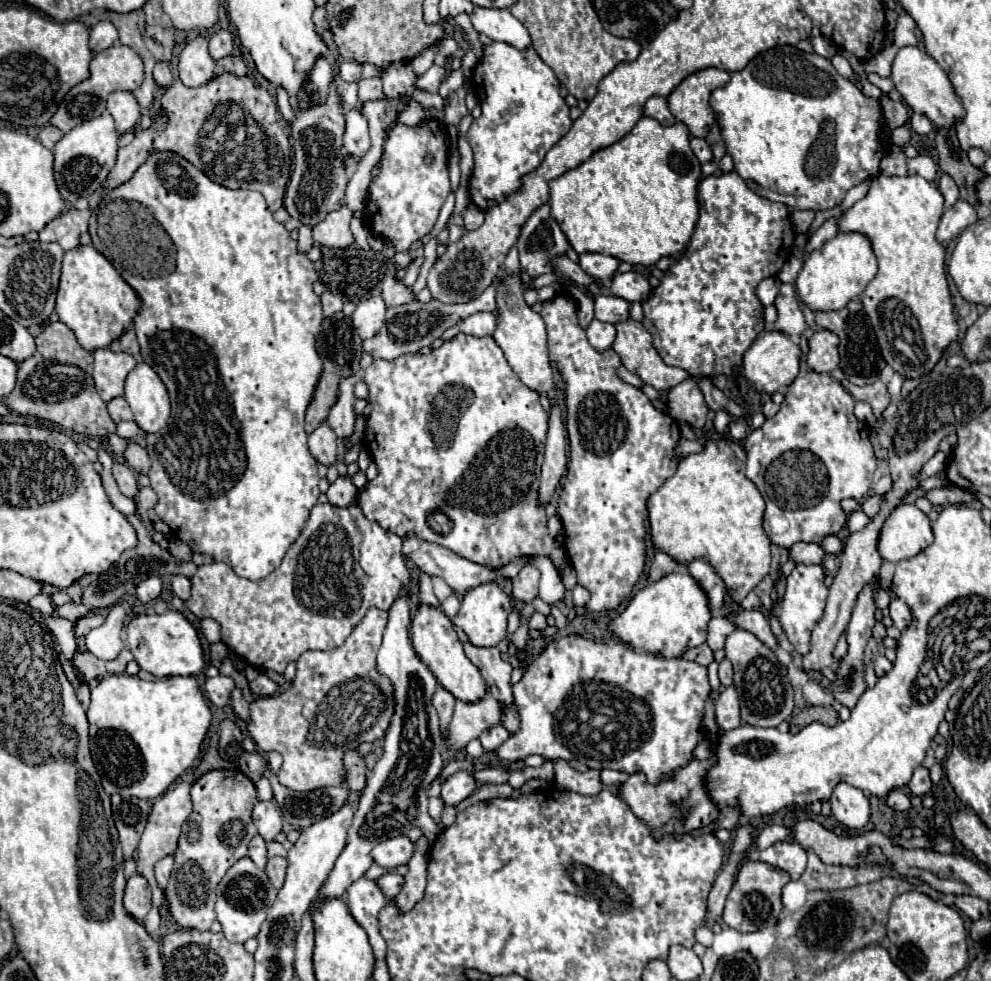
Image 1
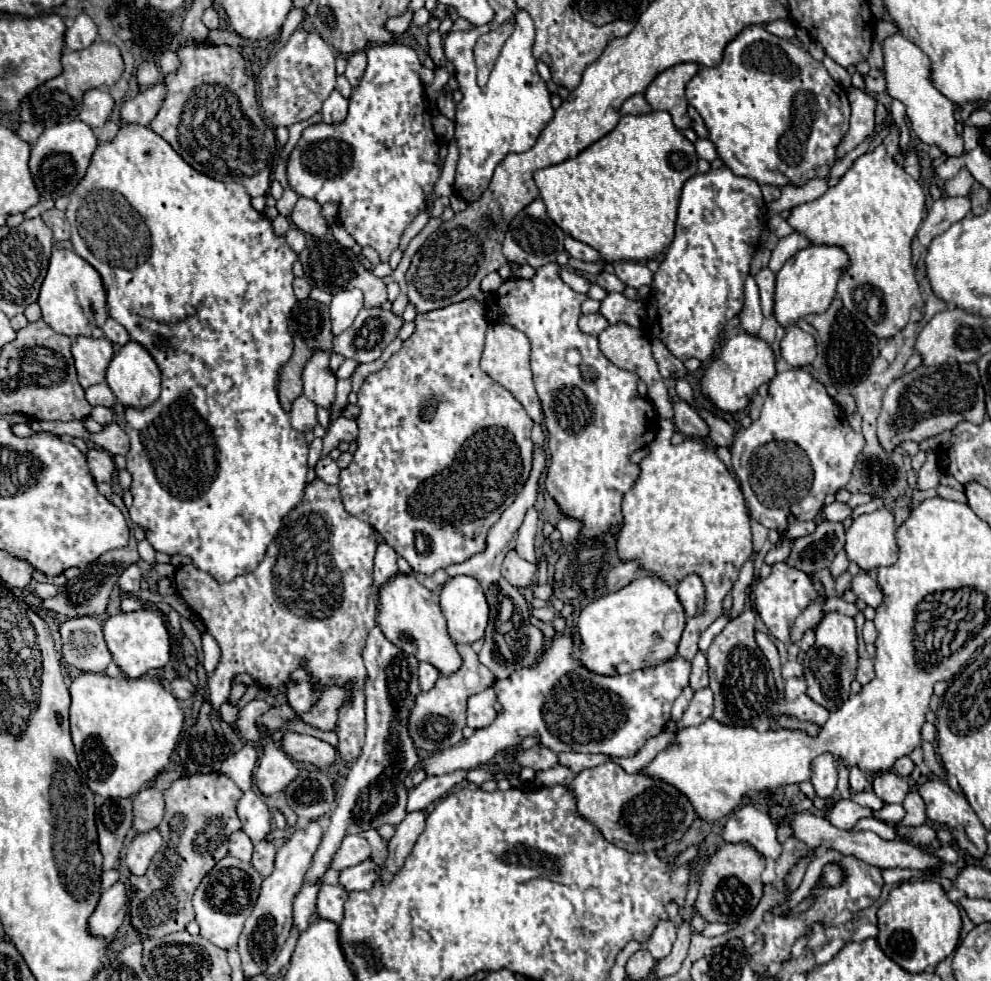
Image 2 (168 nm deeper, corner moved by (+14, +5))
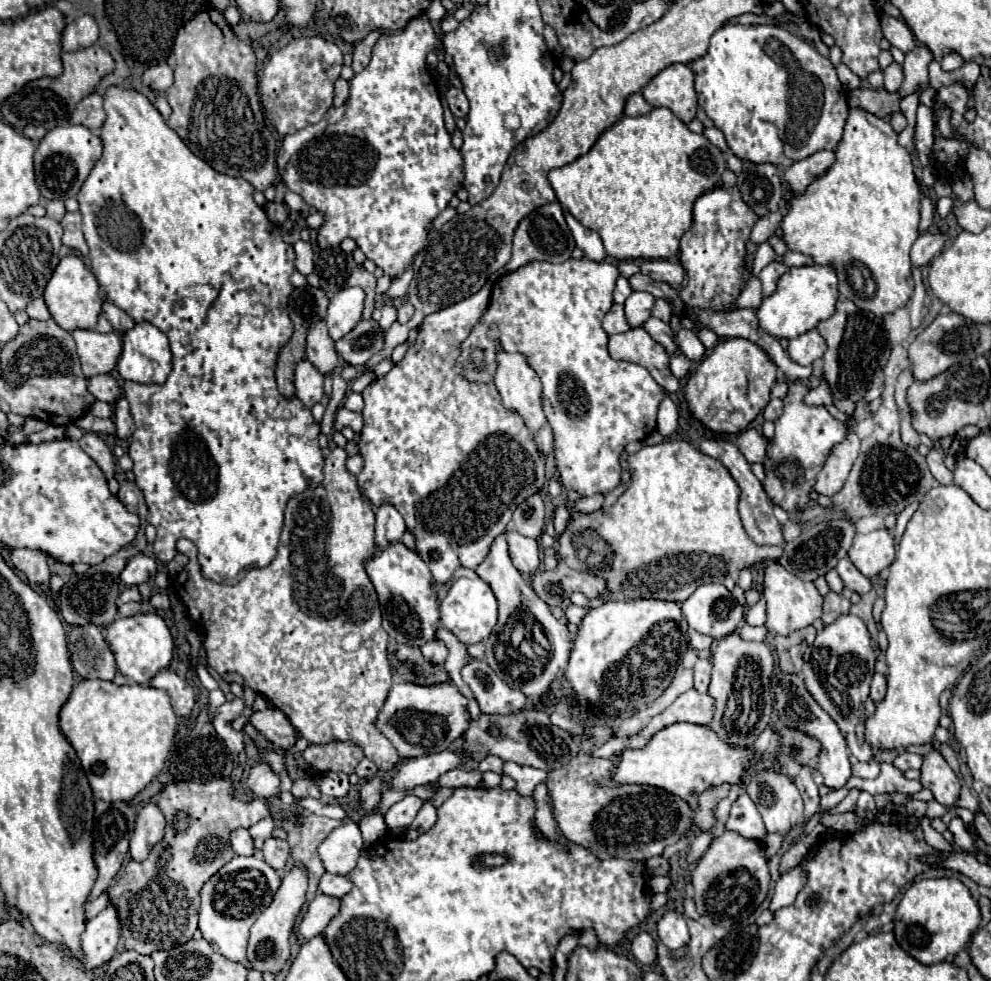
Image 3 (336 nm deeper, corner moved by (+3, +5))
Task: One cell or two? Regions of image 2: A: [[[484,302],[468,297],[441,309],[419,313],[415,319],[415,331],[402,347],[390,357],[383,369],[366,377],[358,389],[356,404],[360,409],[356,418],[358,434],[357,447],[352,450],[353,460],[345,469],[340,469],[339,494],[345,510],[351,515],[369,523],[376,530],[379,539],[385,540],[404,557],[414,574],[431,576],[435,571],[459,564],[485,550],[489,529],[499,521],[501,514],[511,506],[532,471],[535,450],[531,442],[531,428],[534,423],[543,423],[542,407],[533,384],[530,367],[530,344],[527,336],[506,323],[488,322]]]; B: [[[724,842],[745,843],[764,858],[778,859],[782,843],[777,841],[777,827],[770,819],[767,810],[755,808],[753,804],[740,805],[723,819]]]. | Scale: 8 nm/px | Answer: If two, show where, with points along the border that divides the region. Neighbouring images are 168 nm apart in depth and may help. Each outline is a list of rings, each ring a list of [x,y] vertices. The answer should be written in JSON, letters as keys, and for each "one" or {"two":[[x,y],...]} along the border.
{"A":{"two":[[491,323],[485,331],[485,340],[479,358],[479,365],[512,395],[534,422]]},"B":"one"}

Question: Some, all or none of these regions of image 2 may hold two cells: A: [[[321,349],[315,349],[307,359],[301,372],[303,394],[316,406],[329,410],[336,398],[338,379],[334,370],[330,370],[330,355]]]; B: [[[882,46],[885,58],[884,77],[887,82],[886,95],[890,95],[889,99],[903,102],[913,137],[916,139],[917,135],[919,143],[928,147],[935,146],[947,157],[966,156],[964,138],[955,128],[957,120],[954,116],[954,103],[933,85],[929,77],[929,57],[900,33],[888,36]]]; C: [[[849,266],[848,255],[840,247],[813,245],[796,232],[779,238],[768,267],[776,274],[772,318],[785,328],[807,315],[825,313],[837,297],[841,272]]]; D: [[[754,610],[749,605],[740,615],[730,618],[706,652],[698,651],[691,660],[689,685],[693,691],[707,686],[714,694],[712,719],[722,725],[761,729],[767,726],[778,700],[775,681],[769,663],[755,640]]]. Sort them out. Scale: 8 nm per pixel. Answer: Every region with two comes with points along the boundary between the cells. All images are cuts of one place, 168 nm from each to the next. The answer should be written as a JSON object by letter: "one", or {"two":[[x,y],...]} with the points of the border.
{"A":"one","B":"one","C":{"two":[[809,243],[793,254],[775,273]]},"D":{"two":[[704,652],[707,664],[708,685]]}}

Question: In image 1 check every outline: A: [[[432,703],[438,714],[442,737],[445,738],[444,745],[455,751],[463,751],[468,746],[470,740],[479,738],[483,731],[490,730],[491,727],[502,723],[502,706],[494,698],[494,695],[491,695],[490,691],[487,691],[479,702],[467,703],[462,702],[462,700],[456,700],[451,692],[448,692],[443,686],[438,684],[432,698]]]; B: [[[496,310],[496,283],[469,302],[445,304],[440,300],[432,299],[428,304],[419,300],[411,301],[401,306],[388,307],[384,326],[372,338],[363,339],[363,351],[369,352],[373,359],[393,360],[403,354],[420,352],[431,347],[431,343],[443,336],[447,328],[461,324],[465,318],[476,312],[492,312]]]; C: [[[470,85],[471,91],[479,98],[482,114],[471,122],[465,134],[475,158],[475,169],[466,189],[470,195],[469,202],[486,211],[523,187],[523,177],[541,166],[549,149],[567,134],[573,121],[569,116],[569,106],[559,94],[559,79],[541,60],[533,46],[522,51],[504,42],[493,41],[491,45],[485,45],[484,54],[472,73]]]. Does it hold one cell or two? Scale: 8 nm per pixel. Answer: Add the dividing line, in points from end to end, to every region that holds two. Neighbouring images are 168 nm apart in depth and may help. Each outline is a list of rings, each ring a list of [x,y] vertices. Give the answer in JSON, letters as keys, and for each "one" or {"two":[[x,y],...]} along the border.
{"A":{"two":[[456,700],[451,719],[445,738]]},"B":"one","C":"one"}

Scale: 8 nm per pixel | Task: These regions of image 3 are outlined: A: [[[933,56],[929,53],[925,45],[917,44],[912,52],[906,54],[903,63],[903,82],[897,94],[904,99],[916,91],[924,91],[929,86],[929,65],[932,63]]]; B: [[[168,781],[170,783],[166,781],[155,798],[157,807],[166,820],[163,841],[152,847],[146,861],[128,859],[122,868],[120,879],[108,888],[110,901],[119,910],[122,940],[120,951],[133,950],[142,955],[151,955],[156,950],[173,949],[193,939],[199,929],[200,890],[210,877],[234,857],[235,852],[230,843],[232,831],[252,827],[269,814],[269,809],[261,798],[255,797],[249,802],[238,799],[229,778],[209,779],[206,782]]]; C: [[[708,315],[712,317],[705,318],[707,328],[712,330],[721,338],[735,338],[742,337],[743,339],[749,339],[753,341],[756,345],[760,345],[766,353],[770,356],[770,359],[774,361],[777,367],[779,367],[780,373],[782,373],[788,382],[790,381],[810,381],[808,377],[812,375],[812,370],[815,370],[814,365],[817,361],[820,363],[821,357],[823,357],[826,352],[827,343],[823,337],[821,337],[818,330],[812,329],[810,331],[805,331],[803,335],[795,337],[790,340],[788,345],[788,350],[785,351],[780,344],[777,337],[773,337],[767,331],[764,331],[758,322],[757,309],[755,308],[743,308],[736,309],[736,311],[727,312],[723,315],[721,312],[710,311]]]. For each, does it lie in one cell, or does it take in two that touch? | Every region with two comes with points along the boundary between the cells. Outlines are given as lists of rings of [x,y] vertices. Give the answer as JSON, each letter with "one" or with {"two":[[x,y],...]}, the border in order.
{"A":"one","B":"one","C":{"two":[[787,351],[786,353],[789,358],[794,362],[800,365],[813,366]]}}

